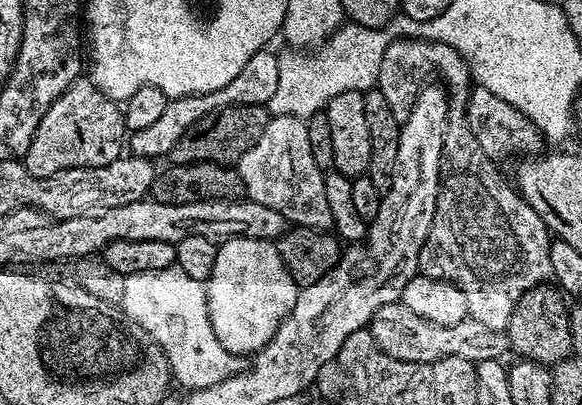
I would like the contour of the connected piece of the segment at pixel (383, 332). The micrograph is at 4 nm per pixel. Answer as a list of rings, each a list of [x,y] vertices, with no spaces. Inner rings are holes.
[[[400,300],[383,304],[367,328],[371,336],[375,336],[379,348],[383,348],[387,356],[395,356],[395,360],[432,364],[447,356],[463,356],[463,360],[479,363],[504,359],[510,353],[509,336],[505,330],[487,328],[487,324],[479,324],[470,317],[459,324],[431,324],[431,320],[423,320],[423,316],[415,316],[415,312],[411,312],[411,308],[404,306]]]

